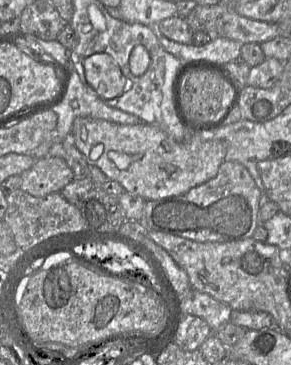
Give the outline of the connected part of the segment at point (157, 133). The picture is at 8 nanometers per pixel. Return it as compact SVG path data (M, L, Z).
M76 117L74 119L72 141L83 154L88 165L97 166L108 179L120 183L126 192L137 194L146 200L159 200L182 195L193 187L214 178L224 161L227 149L226 142L210 138L208 134L188 132L187 138L178 142L159 127L148 123L118 124L86 117Z

